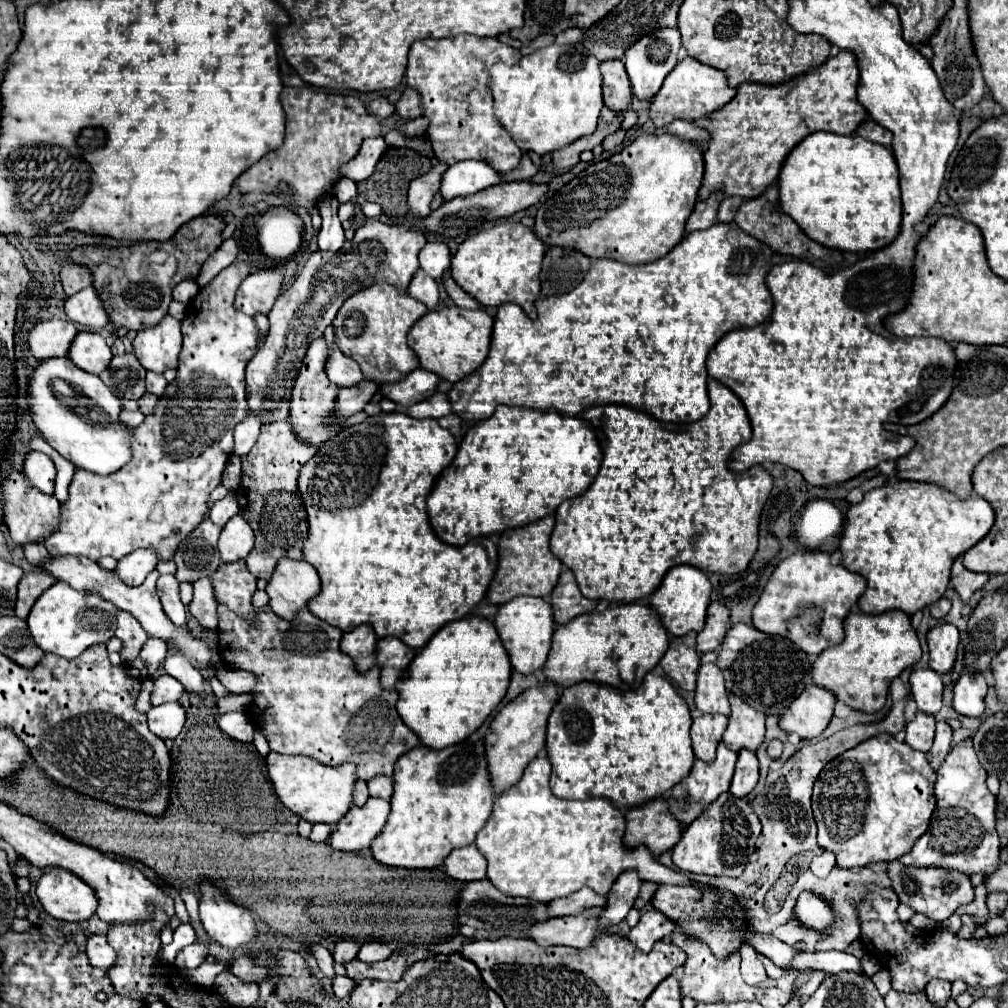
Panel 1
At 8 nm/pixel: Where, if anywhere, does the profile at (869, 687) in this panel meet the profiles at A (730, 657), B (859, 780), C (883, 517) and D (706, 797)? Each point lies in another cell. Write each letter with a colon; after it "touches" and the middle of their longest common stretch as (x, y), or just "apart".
A: touches (811, 674)
B: apart
C: touches (883, 613)
D: apart

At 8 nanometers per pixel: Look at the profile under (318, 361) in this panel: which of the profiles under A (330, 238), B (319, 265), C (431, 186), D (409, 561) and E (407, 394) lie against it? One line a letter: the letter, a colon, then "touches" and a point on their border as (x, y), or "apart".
A: apart
B: touches (295, 378)
C: apart
D: touches (330, 439)
E: apart

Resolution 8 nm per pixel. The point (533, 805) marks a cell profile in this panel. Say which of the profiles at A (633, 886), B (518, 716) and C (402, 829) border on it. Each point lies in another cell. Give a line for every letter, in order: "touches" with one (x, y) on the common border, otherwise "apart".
A: touches (621, 873)
B: touches (519, 778)
C: touches (486, 821)

